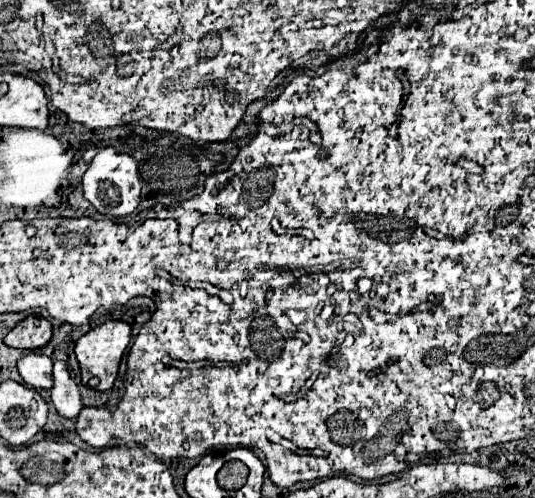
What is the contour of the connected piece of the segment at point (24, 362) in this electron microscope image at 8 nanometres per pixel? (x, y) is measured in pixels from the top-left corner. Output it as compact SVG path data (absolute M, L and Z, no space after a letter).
M29 351L25 357L17 361L19 375L29 387L35 389L51 389L53 377L51 377L51 357L39 353L39 351Z

